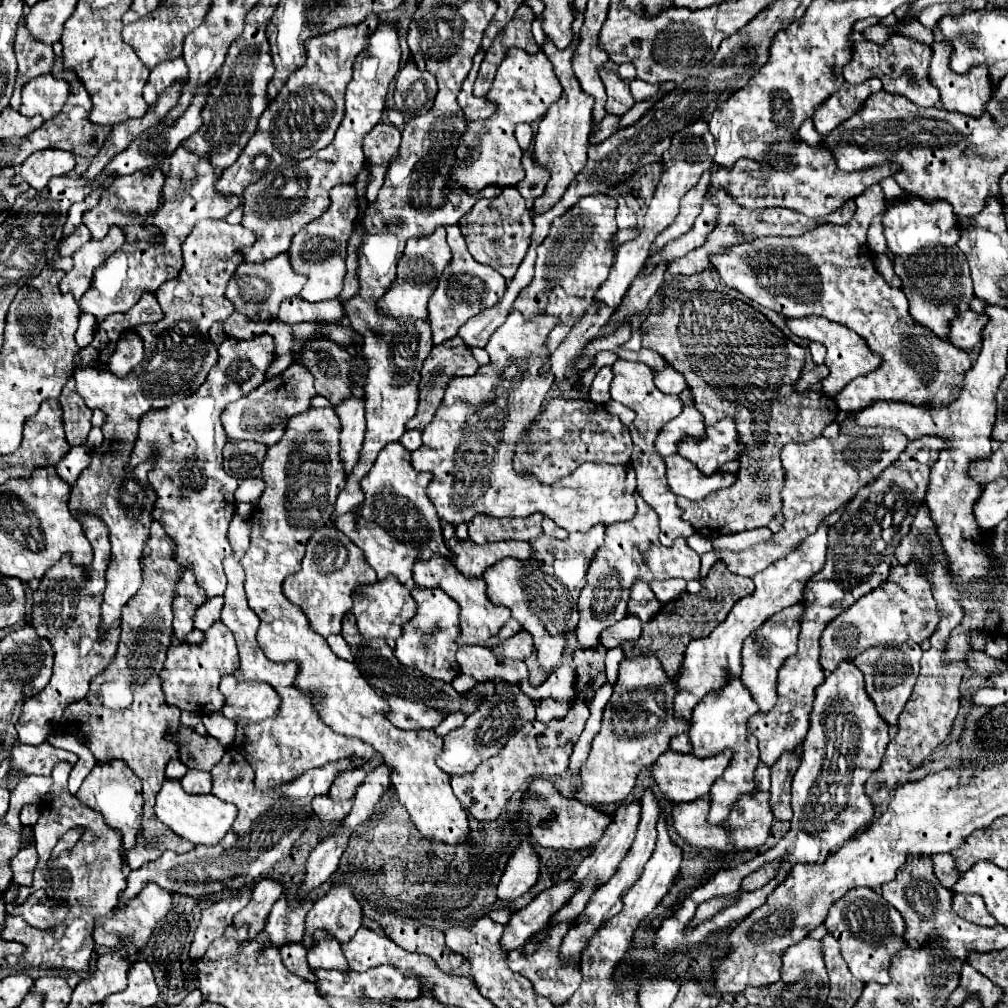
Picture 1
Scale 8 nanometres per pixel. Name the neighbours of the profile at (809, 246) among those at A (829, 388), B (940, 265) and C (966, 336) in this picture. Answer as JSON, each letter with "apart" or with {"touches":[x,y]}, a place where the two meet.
{"A":{"touches":[850,330]},"B":{"touches":[919,322]},"C":{"touches":[957,346]}}

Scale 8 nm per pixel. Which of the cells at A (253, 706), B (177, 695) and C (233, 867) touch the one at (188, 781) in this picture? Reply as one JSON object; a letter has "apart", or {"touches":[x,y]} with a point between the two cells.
{"A":"apart","B":"apart","C":{"touches":[211,782]}}

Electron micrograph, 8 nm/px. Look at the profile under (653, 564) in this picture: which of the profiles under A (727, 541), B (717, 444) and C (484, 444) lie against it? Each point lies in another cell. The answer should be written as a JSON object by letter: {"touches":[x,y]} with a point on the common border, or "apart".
{"A":"apart","B":"apart","C":{"touches":[629,518]}}

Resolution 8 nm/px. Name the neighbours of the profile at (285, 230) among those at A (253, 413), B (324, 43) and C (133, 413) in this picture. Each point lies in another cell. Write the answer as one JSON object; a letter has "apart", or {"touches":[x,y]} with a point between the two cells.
{"A":"apart","B":{"touches":[344,97]},"C":{"touches":[250,245]}}

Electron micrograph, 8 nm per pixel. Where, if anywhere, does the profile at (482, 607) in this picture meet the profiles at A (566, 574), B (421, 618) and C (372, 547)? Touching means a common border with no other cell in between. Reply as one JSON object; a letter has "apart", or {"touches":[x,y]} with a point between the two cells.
{"A":{"touches":[491,602]},"B":{"touches":[450,598]},"C":{"touches":[425,560]}}

